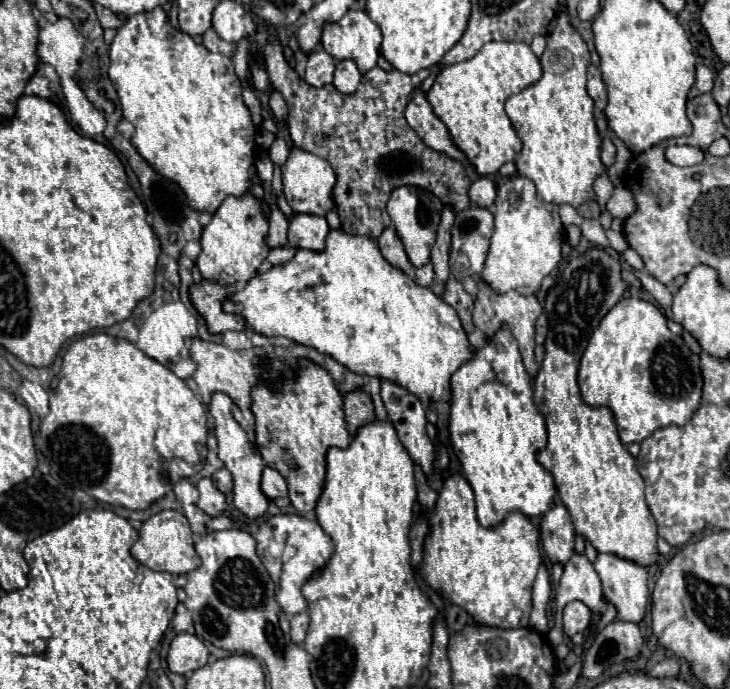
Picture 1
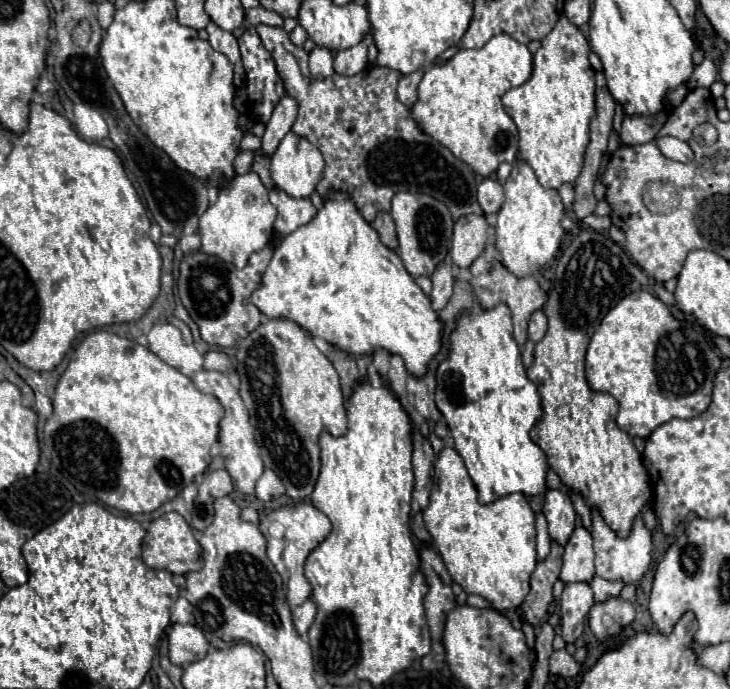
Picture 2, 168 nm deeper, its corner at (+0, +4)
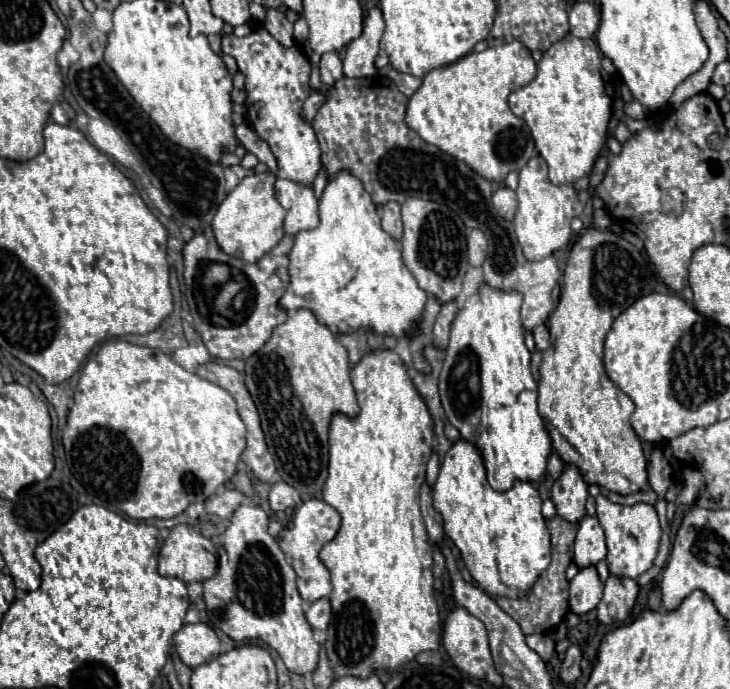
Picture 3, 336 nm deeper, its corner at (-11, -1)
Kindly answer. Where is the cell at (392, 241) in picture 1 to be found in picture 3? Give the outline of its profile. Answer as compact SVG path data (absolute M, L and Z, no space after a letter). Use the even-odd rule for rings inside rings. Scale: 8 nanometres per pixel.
M389 201L387 205L381 207L381 225L393 239L401 239L403 225L401 225L401 205L399 203Z

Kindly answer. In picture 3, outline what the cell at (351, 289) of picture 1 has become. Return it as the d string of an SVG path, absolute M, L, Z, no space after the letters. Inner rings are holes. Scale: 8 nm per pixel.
M347 169L327 179L323 195L319 197L319 225L295 235L289 261L291 283L279 301L281 309L311 309L323 325L339 333L357 331L359 327L373 327L379 335L409 335L427 303L427 293L417 285L413 273L401 259L399 243L383 231L375 203L363 189L363 183Z

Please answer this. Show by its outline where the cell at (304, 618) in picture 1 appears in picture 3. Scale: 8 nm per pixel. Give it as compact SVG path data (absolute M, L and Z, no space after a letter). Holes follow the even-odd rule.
M323 597L315 603L311 603L311 607L305 613L309 625L313 629L327 629L329 619L331 619L331 605L329 605L329 597Z

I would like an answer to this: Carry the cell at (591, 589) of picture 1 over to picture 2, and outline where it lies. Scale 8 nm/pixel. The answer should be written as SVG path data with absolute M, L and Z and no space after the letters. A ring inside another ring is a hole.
M576 528L564 546L564 564L560 572L560 580L564 584L570 582L586 582L590 584L594 578L594 552L592 552L592 536L584 528Z

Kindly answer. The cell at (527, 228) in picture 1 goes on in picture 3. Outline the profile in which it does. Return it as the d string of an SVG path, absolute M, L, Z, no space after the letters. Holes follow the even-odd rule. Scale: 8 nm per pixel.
M541 155L529 159L529 163L519 171L519 187L517 187L517 215L513 219L515 233L523 253L529 261L545 259L547 255L563 249L571 239L571 219L581 215L583 205L577 199L573 185L553 185L547 179L547 163Z

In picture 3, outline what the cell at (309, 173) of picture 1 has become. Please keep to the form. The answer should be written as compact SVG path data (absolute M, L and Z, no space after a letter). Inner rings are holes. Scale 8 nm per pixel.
M265 27L253 29L245 37L227 33L221 37L223 53L235 57L239 71L245 75L245 119L255 133L269 143L277 157L277 177L311 185L321 169L321 149L311 123L301 115L301 105L309 97L311 63L301 45L283 47Z

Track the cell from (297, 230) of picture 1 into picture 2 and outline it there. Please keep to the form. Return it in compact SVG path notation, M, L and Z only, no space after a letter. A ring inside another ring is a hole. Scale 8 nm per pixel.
M278 188L270 192L270 202L278 210L274 228L282 236L288 236L296 228L308 224L312 218L316 218L316 212L318 212L310 202L310 198L292 198Z

